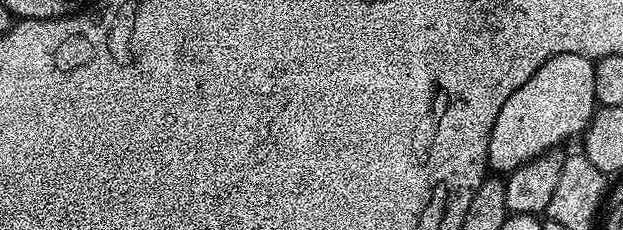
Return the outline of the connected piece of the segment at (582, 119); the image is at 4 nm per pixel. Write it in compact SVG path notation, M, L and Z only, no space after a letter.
M559 53L547 60L499 109L495 129L491 129L489 167L497 173L519 169L530 159L538 159L572 135L580 136L593 120L598 106L595 97L595 63L579 53Z

